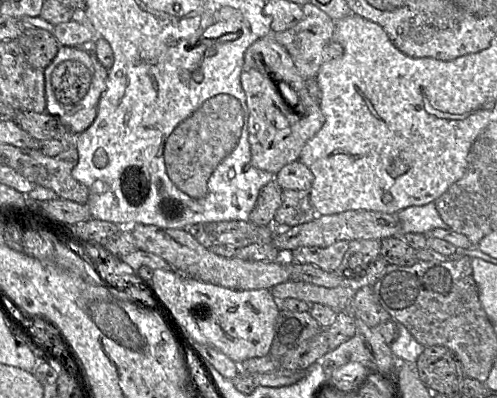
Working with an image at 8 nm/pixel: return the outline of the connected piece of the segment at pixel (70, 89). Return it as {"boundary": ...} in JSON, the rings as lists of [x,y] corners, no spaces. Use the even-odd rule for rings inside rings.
{"boundary":[[[80,61],[59,63],[51,74],[51,86],[56,100],[62,105],[75,105],[87,94],[91,83],[89,69]]]}

